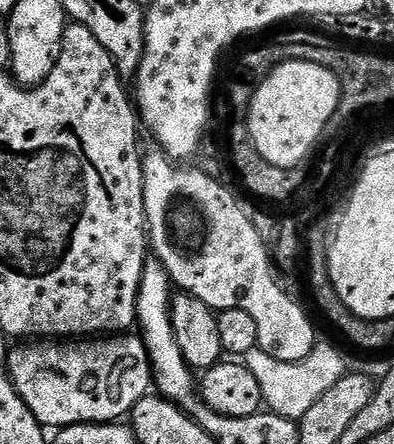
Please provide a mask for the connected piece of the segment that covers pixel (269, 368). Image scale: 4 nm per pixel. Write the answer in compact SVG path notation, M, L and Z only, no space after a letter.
M323 342L316 343L315 349L304 360L298 360L297 362L281 362L258 347L245 357L245 363L249 374L253 374L253 378L257 378L257 384L261 386L264 405L276 416L296 422L313 407L313 402L317 402L323 397L325 390L337 386L337 382L341 382L341 378L346 376L349 371L349 365L343 361L342 354L333 345L323 344Z

